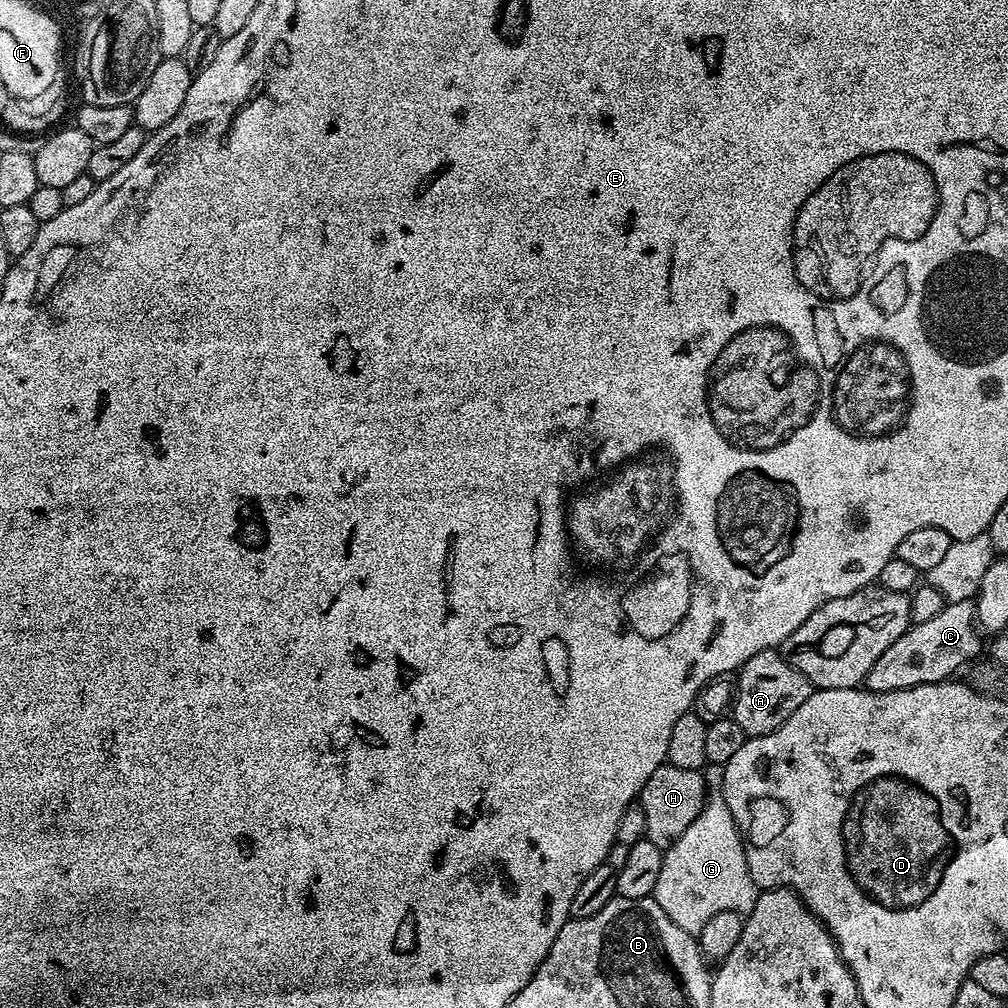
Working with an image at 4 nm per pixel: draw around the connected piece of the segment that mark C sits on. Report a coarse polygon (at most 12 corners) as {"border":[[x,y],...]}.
{"border":[[945,603],[882,650],[863,687],[955,677],[979,654],[976,605]]}

